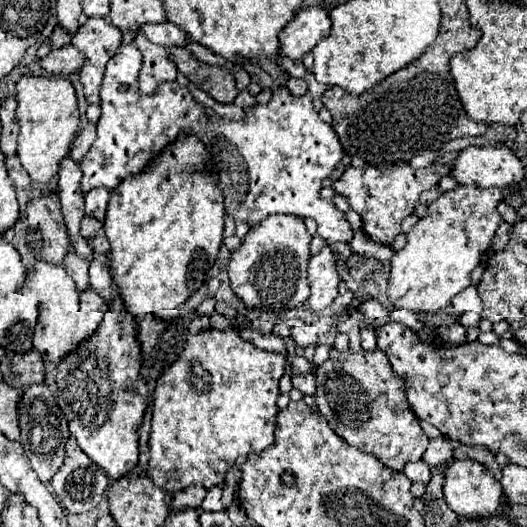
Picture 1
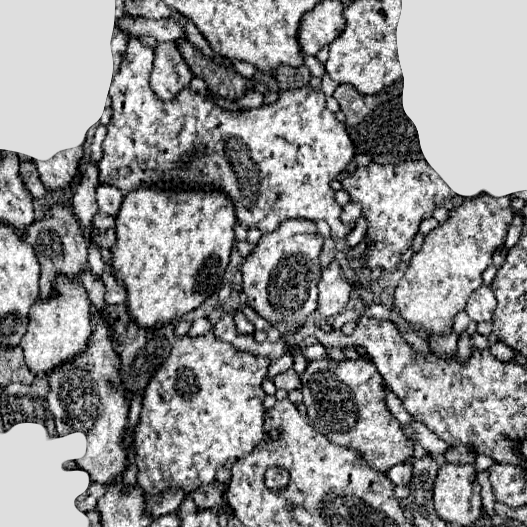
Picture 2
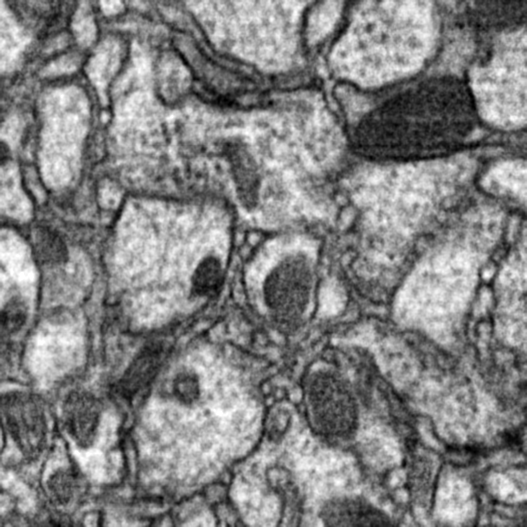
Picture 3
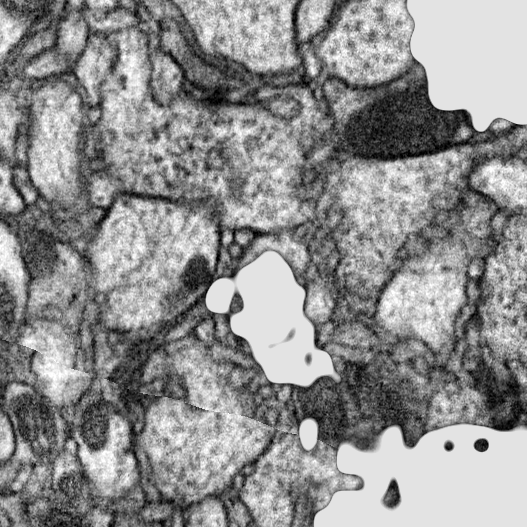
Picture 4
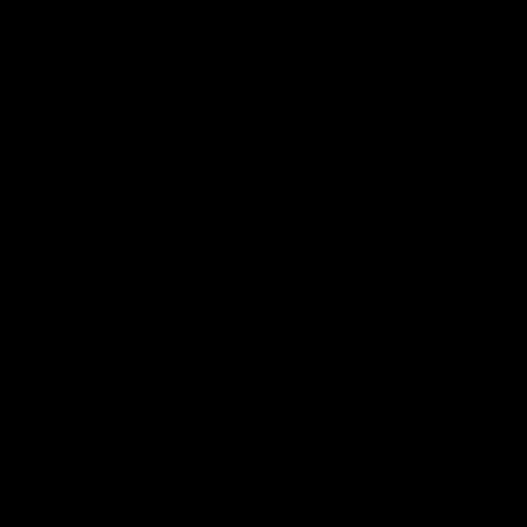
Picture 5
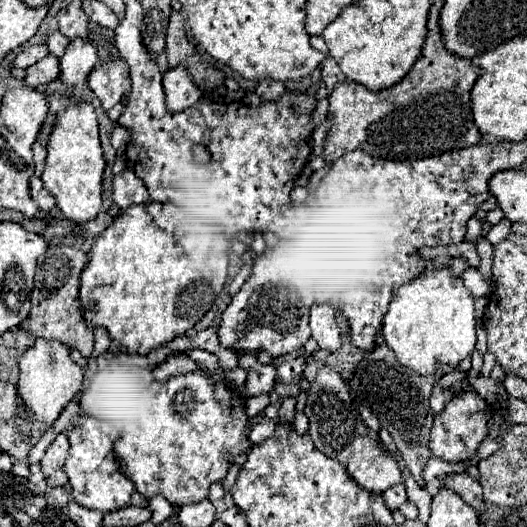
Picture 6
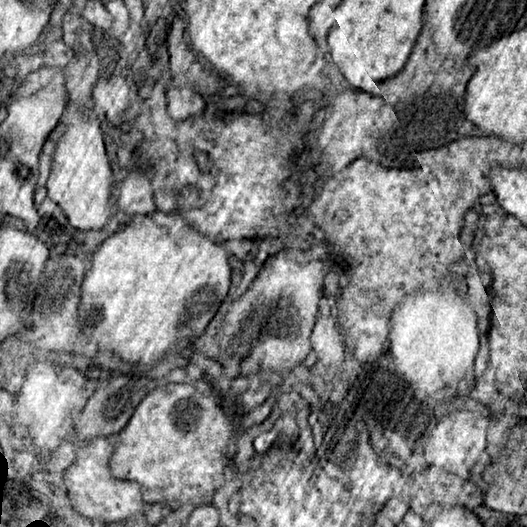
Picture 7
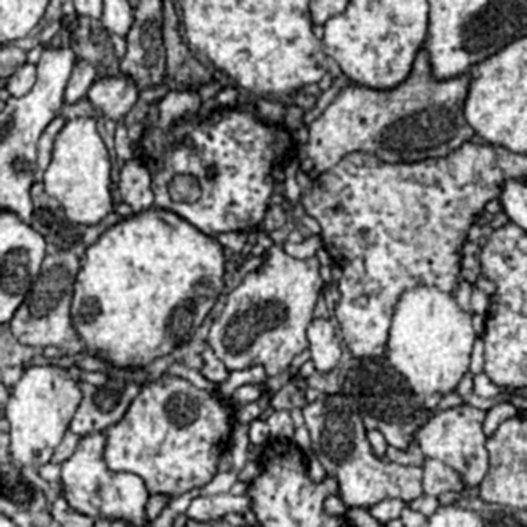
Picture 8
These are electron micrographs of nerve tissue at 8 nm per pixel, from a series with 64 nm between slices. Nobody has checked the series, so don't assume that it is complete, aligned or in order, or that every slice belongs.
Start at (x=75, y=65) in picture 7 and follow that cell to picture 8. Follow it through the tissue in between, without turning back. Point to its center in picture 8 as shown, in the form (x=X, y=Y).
(x=82, y=79)

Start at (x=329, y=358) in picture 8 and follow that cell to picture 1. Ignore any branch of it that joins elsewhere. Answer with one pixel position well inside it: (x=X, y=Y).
(x=323, y=281)

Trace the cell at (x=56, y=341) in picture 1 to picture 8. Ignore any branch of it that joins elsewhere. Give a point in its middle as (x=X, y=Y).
(x=43, y=403)

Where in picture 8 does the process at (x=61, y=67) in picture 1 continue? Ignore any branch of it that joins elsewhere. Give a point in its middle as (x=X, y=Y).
(x=21, y=82)

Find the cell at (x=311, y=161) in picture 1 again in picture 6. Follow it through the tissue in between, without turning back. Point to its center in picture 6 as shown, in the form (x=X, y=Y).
(x=256, y=152)

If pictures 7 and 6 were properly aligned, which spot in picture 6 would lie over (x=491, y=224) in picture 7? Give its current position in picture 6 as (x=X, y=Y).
(x=495, y=231)

